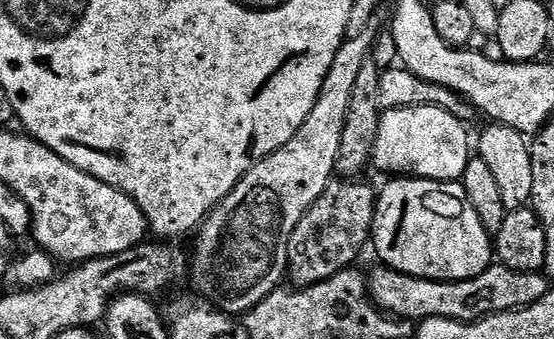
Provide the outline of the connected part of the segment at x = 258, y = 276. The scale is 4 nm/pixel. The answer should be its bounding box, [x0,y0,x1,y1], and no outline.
[190,19,381,315]

